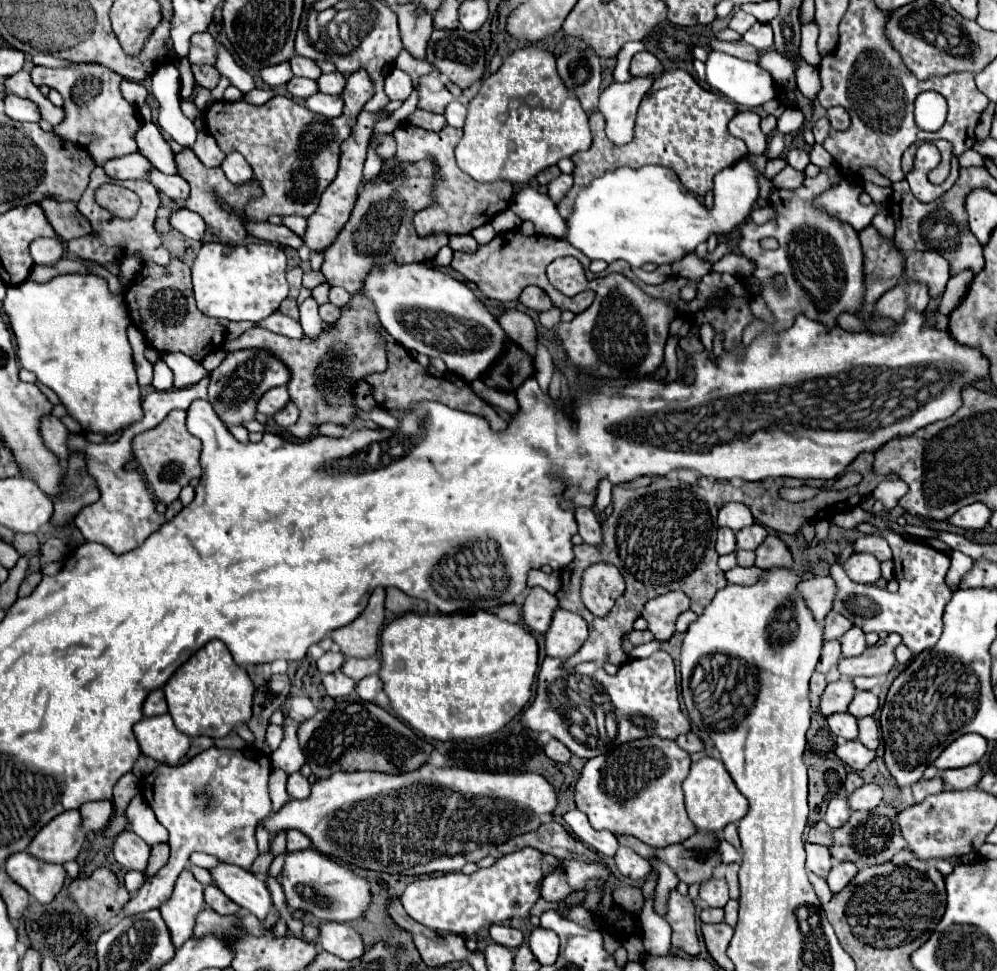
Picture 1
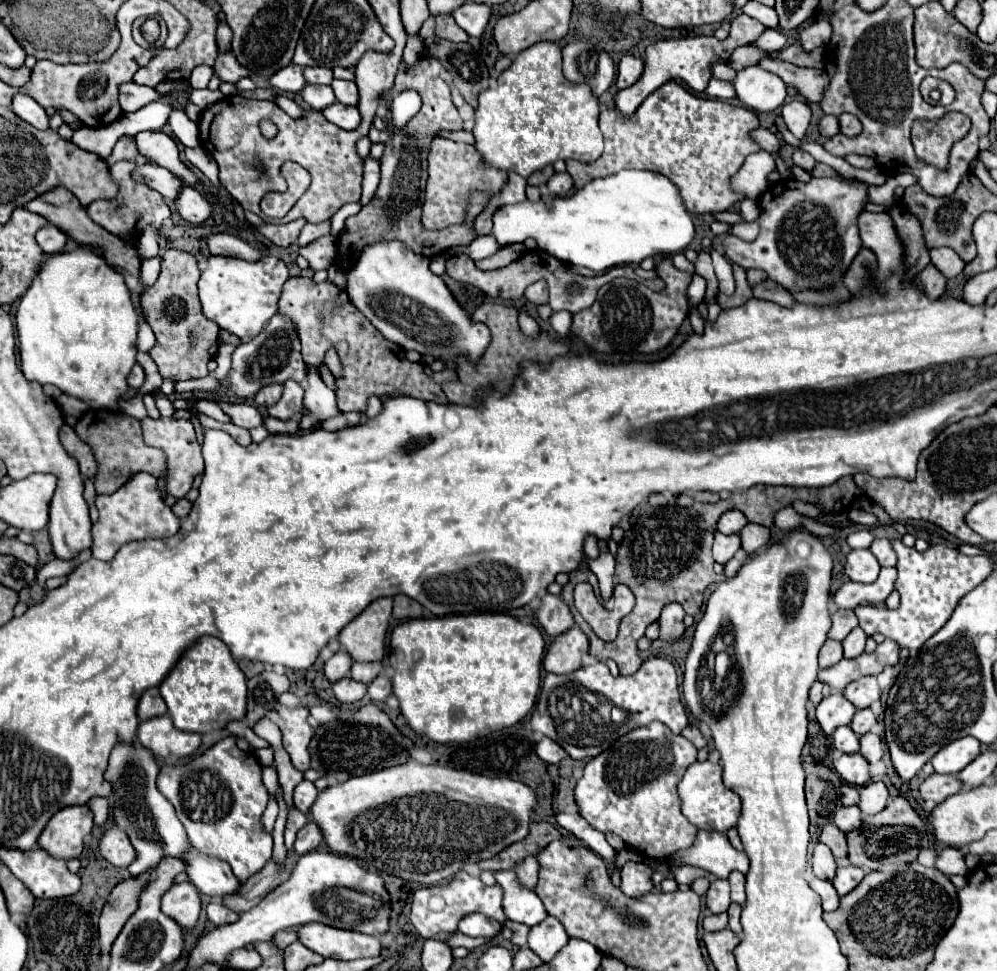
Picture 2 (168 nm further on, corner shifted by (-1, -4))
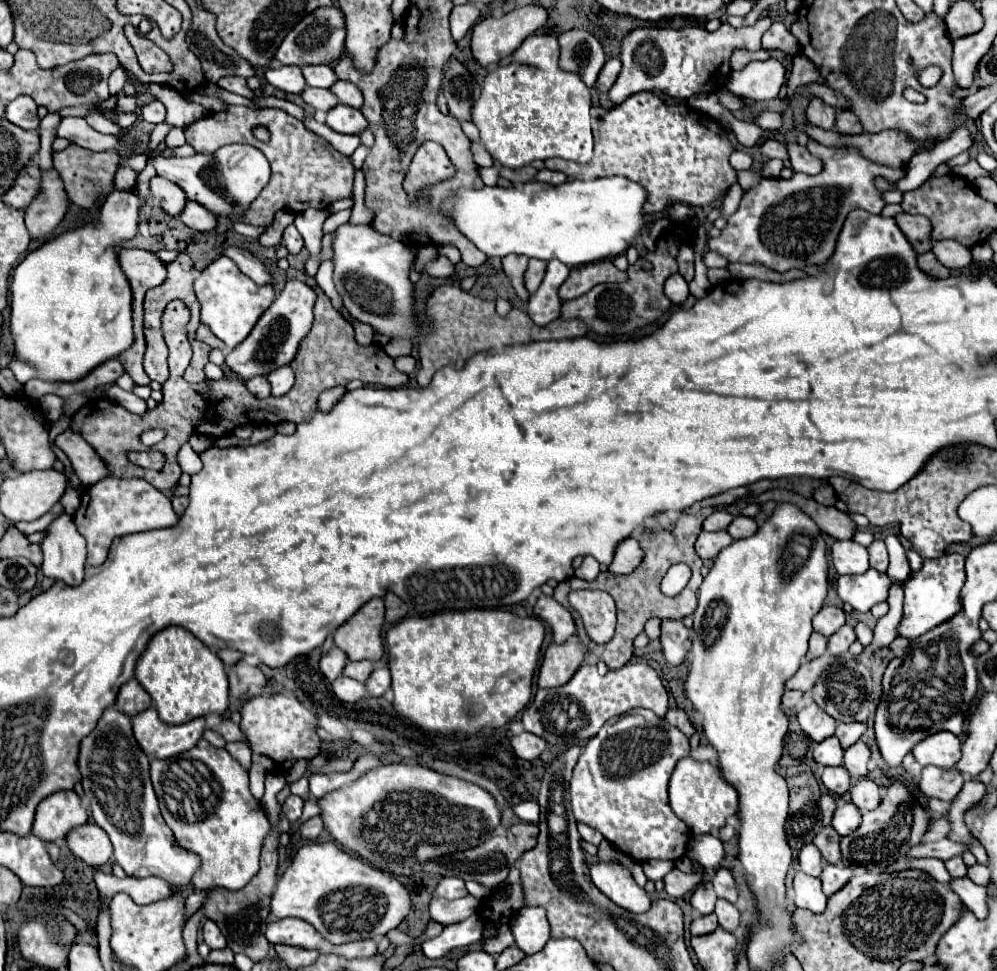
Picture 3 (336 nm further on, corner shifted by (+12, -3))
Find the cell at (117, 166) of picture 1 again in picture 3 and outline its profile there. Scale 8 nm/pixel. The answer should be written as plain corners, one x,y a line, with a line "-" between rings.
154,177
150,181
150,189
152,189
152,195
162,203
162,209
168,215
178,217
184,211
184,205
186,205
188,199
176,183
172,183
168,179
162,179
162,177

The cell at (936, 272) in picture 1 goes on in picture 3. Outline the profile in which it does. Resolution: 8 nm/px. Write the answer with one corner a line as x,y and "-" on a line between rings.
946,239
946,241
936,241
932,247
934,255
938,257
938,261
950,269
962,269
968,267
972,263
972,251
970,247
960,245
954,239

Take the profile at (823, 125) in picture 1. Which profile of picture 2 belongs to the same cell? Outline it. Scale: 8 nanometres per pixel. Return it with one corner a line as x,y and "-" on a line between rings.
823,116
821,122
819,122
819,134
823,138
831,138
839,132
839,122
837,122
837,116

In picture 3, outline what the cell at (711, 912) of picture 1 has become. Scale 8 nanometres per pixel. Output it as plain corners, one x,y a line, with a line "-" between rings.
710,913
710,915
704,915
704,917
694,919
692,925
690,925
690,933
692,933
692,935
708,935
708,933
712,933
716,927
718,927
716,915

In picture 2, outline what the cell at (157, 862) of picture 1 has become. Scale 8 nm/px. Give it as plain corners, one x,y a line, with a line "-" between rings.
145,872
145,874
139,874
137,878
123,880
113,888
113,892
101,912
101,918
99,918
99,938
101,938
103,954
111,950
111,944
117,938
117,934
121,932
123,924
137,910
141,890
145,890
145,886
149,884
149,878
151,878
151,874

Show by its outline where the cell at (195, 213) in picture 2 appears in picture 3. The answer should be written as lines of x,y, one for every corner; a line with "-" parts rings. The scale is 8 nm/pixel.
188,201
182,215
180,215
180,221
184,225
188,225
190,229
194,231
200,231
200,233
206,233
206,231
214,231
218,227
218,219
208,211
204,209
202,205
194,203
194,201

